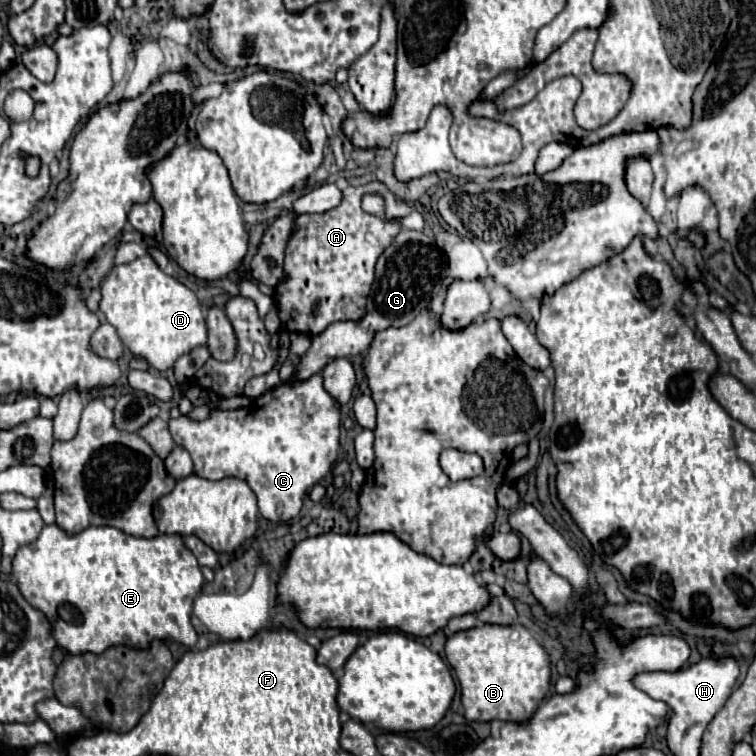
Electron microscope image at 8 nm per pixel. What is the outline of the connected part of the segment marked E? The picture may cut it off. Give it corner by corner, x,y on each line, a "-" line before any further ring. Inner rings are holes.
57,523
53,525
45,525
41,529
41,535
31,543
31,545
23,545
17,549
15,557
13,557
13,571
11,575
15,577
19,591
23,593
23,597
39,611
45,613
45,617
51,621
51,635
55,637
57,645
69,653
103,653
107,647
111,645
131,645
131,647
147,647
153,639
163,639
163,641
179,641
187,647
195,647
197,643
197,633
189,621
191,617
191,607
195,597
199,595
205,579
201,573
199,563
195,561
195,555
183,545
183,537
181,535
157,535
151,539
145,537
133,537
123,533
121,529
115,527
87,527
85,531
77,533
77,535
67,535

